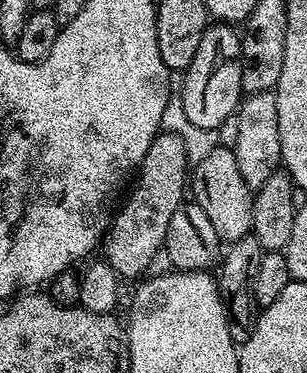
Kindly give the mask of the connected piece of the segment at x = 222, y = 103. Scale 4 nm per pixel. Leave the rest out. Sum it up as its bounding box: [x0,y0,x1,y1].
[182,21,242,131]

